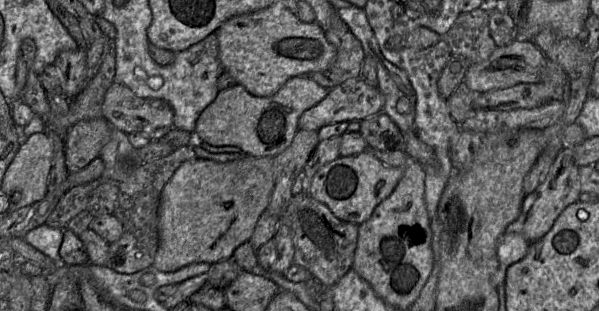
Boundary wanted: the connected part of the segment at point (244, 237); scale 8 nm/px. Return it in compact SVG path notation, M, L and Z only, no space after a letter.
M243 155L229 162L198 157L184 161L162 189L158 209L159 245L153 266L161 272L174 272L192 263L214 264L231 259L234 251L249 242L254 227L266 211L274 189L273 158Z

